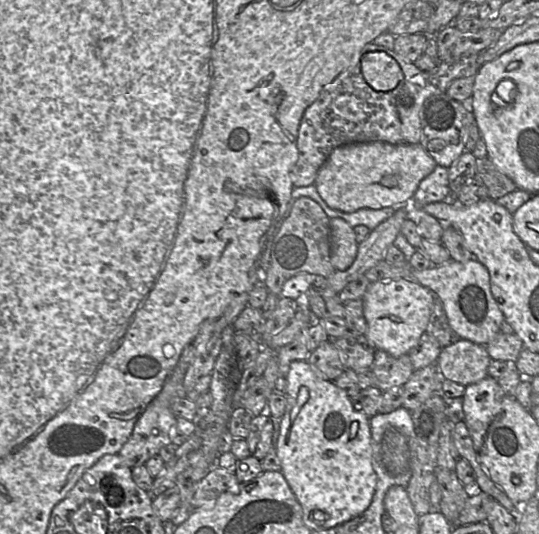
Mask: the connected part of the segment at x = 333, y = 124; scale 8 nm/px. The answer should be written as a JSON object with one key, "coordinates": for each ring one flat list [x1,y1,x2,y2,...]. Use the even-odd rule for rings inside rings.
{"coordinates":[[372,42,365,44,351,64,324,86,302,115,297,138,297,161,292,171,294,187,314,185,330,153,342,145,354,142,420,143,420,110,423,103,432,95,445,93,453,80,475,77,479,69,477,56,478,53,472,53,461,55,454,62,439,61,435,69,423,71,393,49],[376,50,392,56,403,71,403,79,391,91,374,90,361,73,361,57]]}

